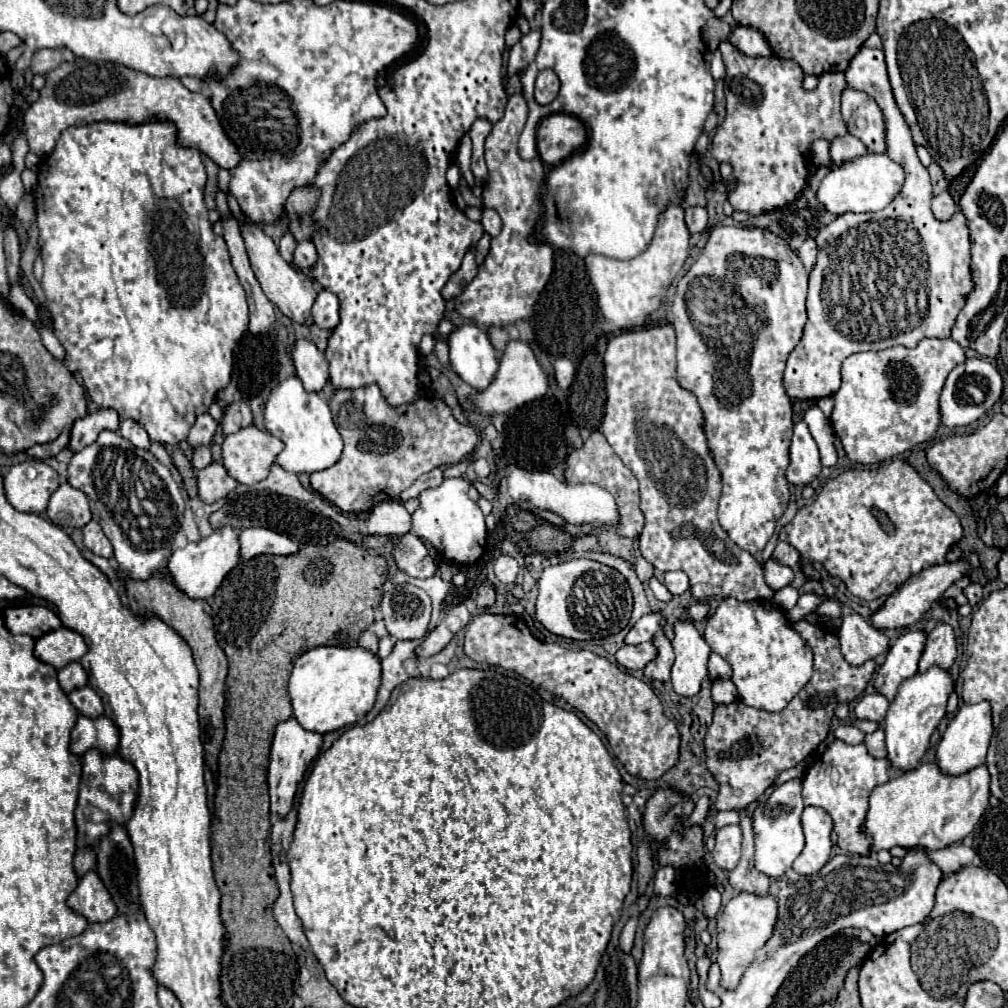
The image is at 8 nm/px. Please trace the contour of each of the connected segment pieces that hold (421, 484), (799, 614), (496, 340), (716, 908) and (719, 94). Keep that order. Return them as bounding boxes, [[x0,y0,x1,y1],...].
[[399,468,443,502],[791,592,825,622],[487,326,509,352],[695,887,721,919],[715,80,725,120]]

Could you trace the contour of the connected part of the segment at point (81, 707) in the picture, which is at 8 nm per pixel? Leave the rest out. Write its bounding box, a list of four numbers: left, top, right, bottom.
[69,686,103,718]

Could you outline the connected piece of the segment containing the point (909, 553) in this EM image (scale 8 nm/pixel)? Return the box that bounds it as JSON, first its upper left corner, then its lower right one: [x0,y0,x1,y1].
[779,460,963,600]

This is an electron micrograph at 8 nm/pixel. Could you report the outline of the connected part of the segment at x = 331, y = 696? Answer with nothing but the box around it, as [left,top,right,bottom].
[289,646,381,734]

